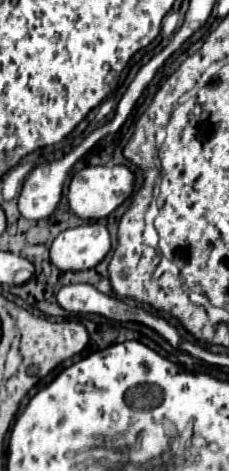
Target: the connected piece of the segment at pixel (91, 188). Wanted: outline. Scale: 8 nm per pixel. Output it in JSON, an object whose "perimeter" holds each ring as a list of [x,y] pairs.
{"perimeter":[[[98,165],[98,167],[84,167],[82,171],[74,173],[70,187],[68,187],[68,203],[74,215],[80,219],[104,219],[116,207],[120,207],[134,191],[134,173],[124,165]]]}

